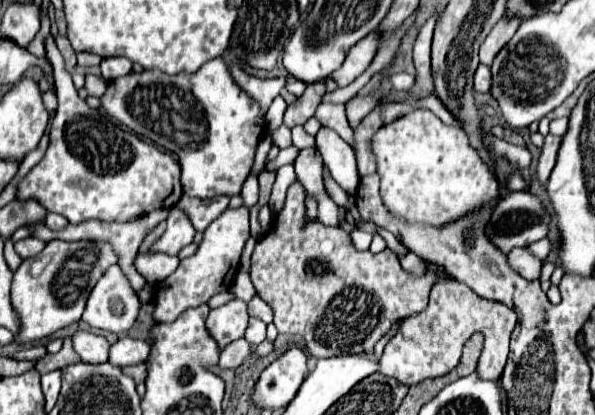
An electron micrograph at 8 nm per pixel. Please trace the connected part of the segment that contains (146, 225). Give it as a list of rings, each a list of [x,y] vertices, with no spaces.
[[[163,208],[163,210],[149,212],[149,214],[143,216],[143,218],[139,216],[139,218],[131,220],[131,222],[125,222],[125,224],[87,220],[87,222],[81,222],[81,224],[67,224],[67,226],[65,226],[63,230],[59,230],[59,232],[53,232],[53,230],[49,230],[49,228],[43,228],[43,224],[41,224],[41,226],[35,226],[33,236],[39,238],[39,240],[43,240],[43,242],[51,242],[51,240],[65,240],[65,242],[75,242],[75,240],[109,240],[109,242],[113,242],[113,248],[115,248],[115,252],[119,254],[119,266],[121,266],[123,274],[129,278],[131,288],[135,290],[135,294],[139,294],[139,292],[143,290],[143,286],[145,286],[145,278],[135,270],[133,260],[135,260],[135,256],[137,256],[139,244],[141,244],[143,236],[147,234],[147,230],[151,230],[153,226],[157,226],[157,224],[159,224],[161,220],[165,220],[167,216],[169,216],[169,210]]]

